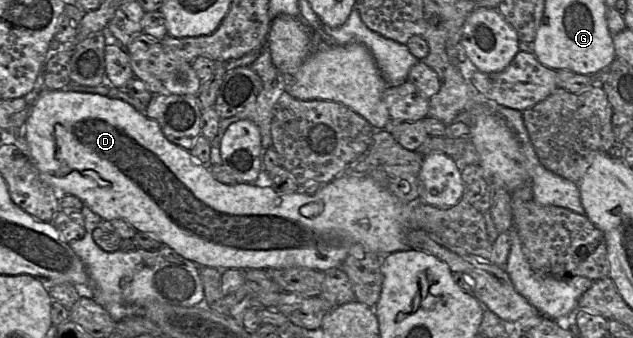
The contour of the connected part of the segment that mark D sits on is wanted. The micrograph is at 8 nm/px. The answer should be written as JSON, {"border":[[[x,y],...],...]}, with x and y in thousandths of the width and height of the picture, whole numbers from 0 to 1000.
{"border":[[[70,263],[47,317],[46,343],[36,376],[36,405],[47,441],[47,470],[60,503],[65,530],[95,577],[117,577],[126,586],[133,607],[164,651],[190,648],[204,660],[215,680],[243,692],[259,725],[267,728],[291,763],[305,772],[311,787],[329,787],[344,799],[479,790],[510,805],[537,790],[558,728],[570,728],[580,751],[589,751],[600,766],[615,749],[648,734],[641,713],[641,686],[646,680],[646,618],[660,595],[637,601],[585,524],[529,524],[524,536],[510,544],[496,577],[480,577],[468,565],[444,571],[436,568],[428,553],[406,553],[397,541],[352,544],[335,521],[329,488],[310,476],[299,447],[269,420],[245,355],[188,293],[101,263]]]}

